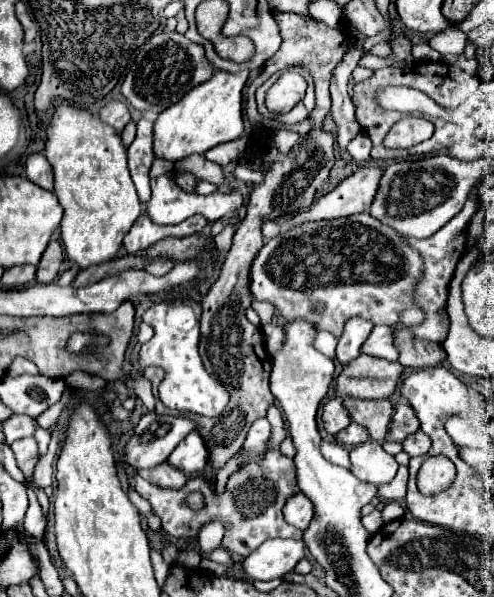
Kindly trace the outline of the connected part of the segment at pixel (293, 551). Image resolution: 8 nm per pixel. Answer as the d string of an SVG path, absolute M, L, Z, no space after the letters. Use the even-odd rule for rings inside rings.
M266 540L242 560L246 580L274 580L294 570L304 558L304 542Z

